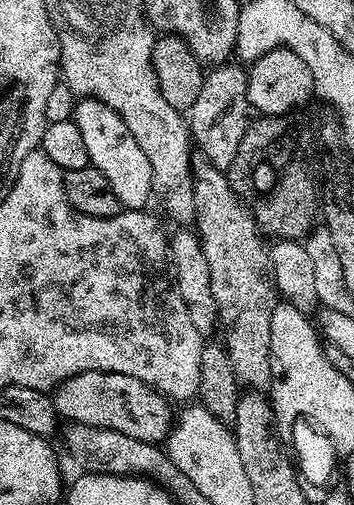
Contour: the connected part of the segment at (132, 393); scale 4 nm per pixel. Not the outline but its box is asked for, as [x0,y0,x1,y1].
[51,371,175,442]

